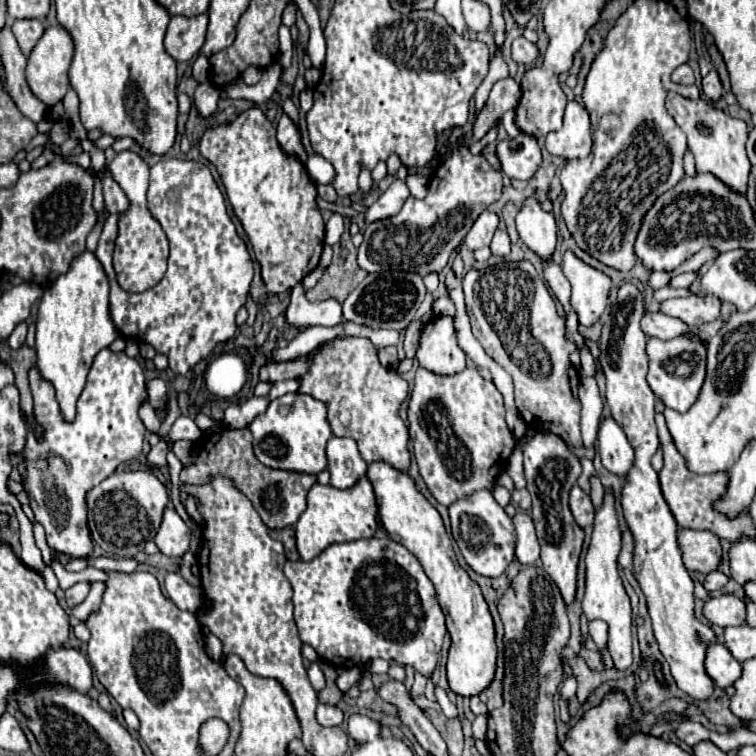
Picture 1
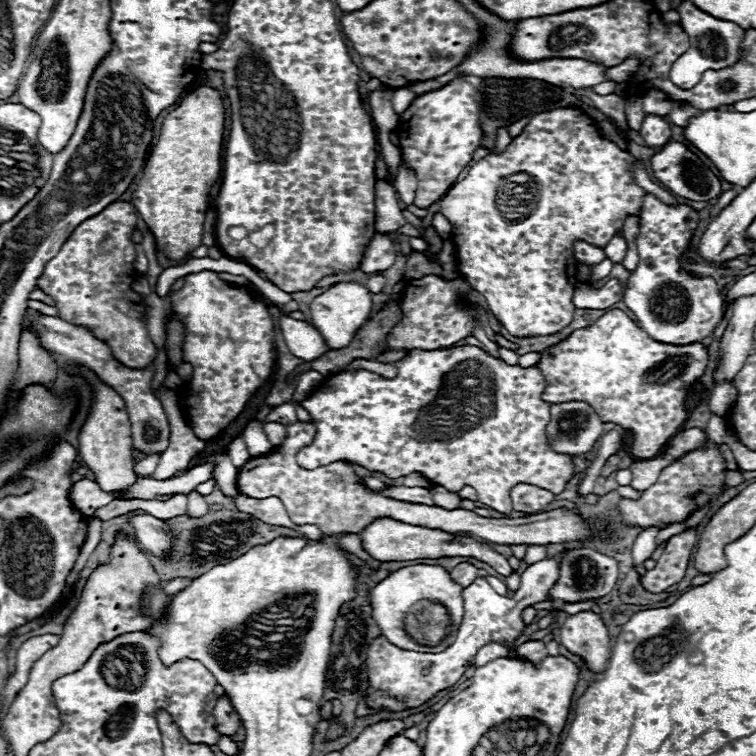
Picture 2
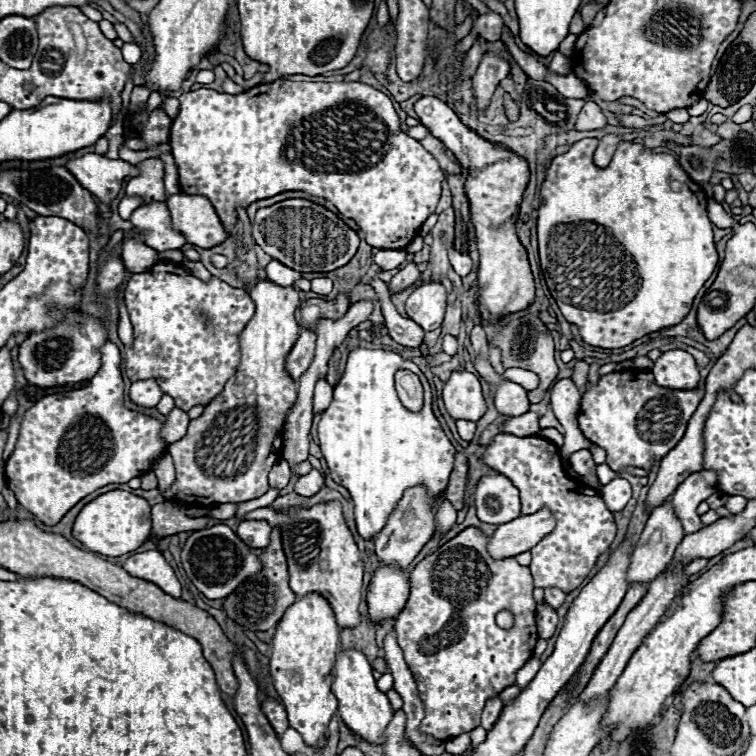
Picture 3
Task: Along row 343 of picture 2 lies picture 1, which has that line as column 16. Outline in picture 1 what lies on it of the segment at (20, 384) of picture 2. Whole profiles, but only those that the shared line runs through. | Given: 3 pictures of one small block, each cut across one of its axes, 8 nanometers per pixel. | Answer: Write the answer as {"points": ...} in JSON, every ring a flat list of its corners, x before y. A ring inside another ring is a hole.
{"points":[[14,20,12,32,20,44,20,50,28,56,44,34,44,22,42,20]]}

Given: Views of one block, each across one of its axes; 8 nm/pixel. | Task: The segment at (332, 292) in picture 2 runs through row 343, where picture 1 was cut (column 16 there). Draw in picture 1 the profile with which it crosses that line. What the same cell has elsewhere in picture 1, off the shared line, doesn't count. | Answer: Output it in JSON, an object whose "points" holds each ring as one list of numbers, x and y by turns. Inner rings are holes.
{"points":[[22,322,22,324,18,324,18,326,14,328,14,332,6,338,6,344,8,344,12,350,18,350,20,346,24,346,24,342,26,342,26,324]]}

